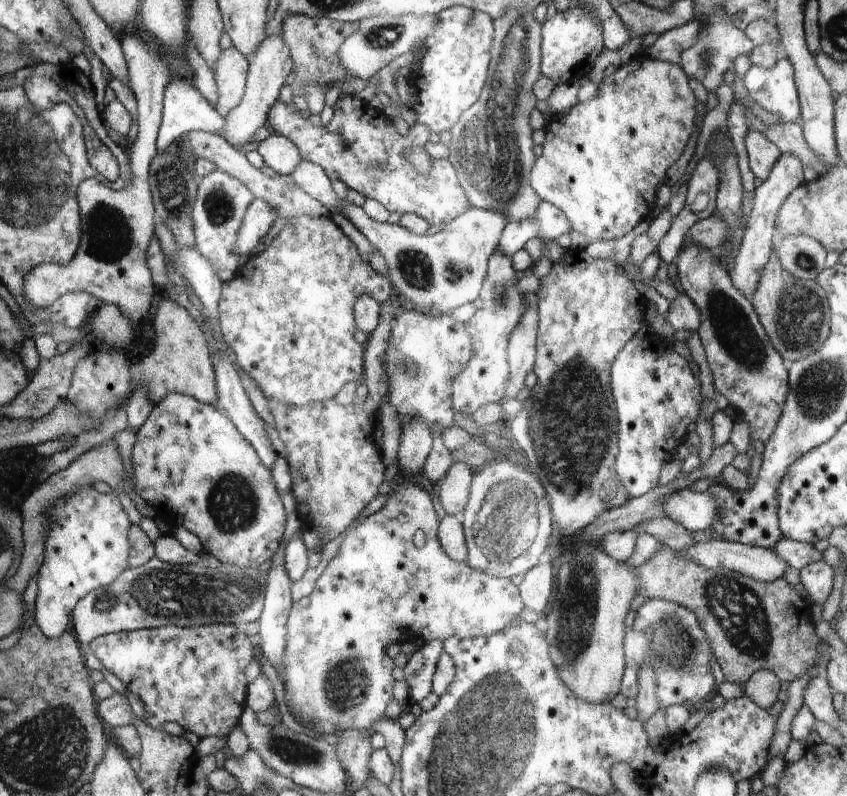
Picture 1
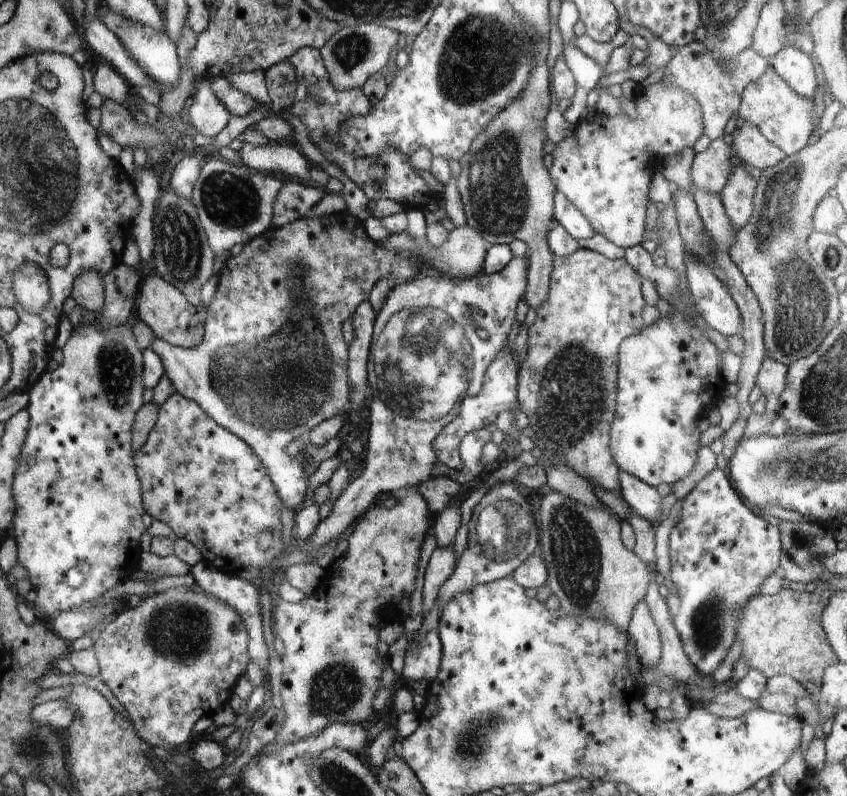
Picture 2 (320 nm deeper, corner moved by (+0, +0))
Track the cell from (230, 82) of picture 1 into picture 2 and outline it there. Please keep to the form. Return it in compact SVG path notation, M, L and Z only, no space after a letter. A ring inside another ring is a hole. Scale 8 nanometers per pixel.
M203 80L199 85L189 109L189 124L197 134L206 138L216 138L232 116L217 96L214 96L207 80Z

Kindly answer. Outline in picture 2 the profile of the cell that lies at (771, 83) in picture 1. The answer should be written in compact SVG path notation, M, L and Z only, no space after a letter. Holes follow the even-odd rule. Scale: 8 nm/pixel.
M784 47L769 59L774 70L803 99L812 99L817 90L812 59L796 47Z

